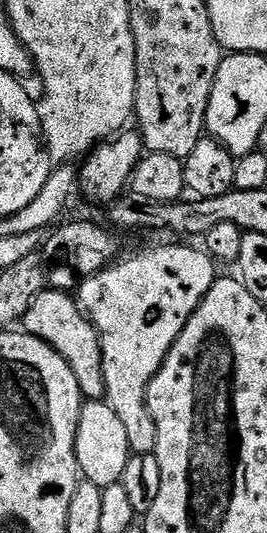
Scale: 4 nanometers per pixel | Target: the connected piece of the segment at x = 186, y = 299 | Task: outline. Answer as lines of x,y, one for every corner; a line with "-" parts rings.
175,242
179,244
163,244
160,248
147,248
144,252
135,252
132,256
127,256
116,259
114,262
102,268
97,274
86,277
82,281
83,284
77,291
77,299
79,307
87,313
92,324
95,325
96,330
99,331
99,341
101,342
101,358
103,359
103,369
105,370
105,386
107,387
107,394
105,397
105,403
111,407
113,414
117,414
117,418
121,418
122,424
125,425
125,434
129,438
129,446
131,447
134,455
149,455
154,453
157,446
157,426
153,422
153,418
149,414
147,409
147,391
149,390
149,382
153,382
153,378
157,374
157,370
161,370
161,366
165,362
165,358
169,354
169,350
173,346
173,342
177,342
177,338
181,334
181,330
185,330
185,326
189,322
189,318
197,310
197,306
205,298
205,294
209,294
209,290
215,284
217,279
216,261
212,260
207,255
206,251
202,247
190,248
190,243
187,242

